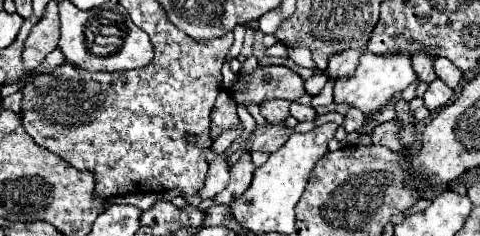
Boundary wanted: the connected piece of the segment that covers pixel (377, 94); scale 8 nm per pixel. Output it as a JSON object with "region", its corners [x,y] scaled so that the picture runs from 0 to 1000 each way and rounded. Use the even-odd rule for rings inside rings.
{"region":[[[765,216],[748,250],[748,284],[731,335],[702,335],[694,369],[694,428],[723,436],[760,487],[790,470],[823,394],[840,386],[869,335],[852,233],[777,233]]]}

